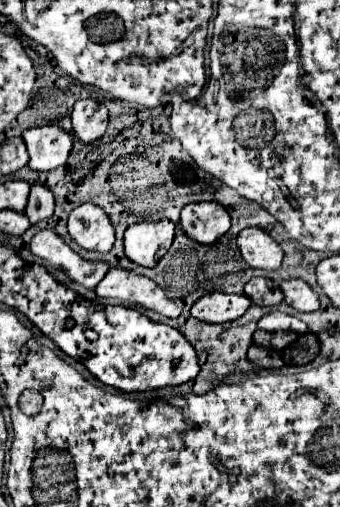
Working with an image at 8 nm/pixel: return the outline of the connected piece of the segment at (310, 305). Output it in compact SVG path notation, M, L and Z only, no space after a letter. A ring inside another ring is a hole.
M286 279L280 283L284 291L284 301L294 307L296 311L316 311L320 307L318 293L302 279Z

